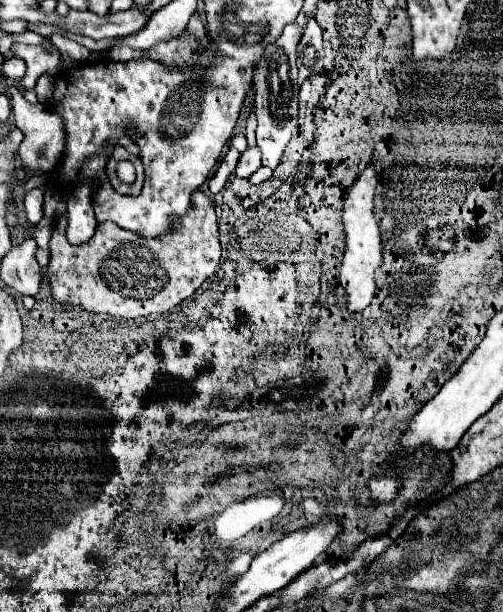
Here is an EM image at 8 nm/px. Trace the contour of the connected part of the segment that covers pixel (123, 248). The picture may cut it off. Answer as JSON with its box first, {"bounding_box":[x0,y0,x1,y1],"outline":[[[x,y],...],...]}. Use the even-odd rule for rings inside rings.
{"bounding_box":[46,191,220,319],"outline":[[[194,191],[190,211],[182,215],[182,219],[174,219],[174,231],[164,237],[146,239],[116,223],[98,223],[94,237],[78,247],[70,245],[66,239],[66,215],[54,219],[52,227],[52,259],[46,269],[52,299],[62,305],[78,305],[92,313],[108,313],[126,319],[162,315],[196,293],[216,271],[220,261],[214,205],[202,191]]]}

